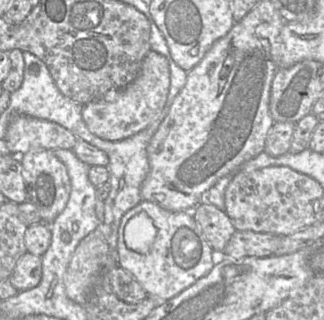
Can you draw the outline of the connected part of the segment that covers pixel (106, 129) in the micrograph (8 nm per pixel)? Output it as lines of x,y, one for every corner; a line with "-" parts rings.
149,51
144,57
136,79
125,88
110,91
102,98
83,105
81,114
87,128
94,135
120,141
147,128
164,109
170,86
169,63
165,56

